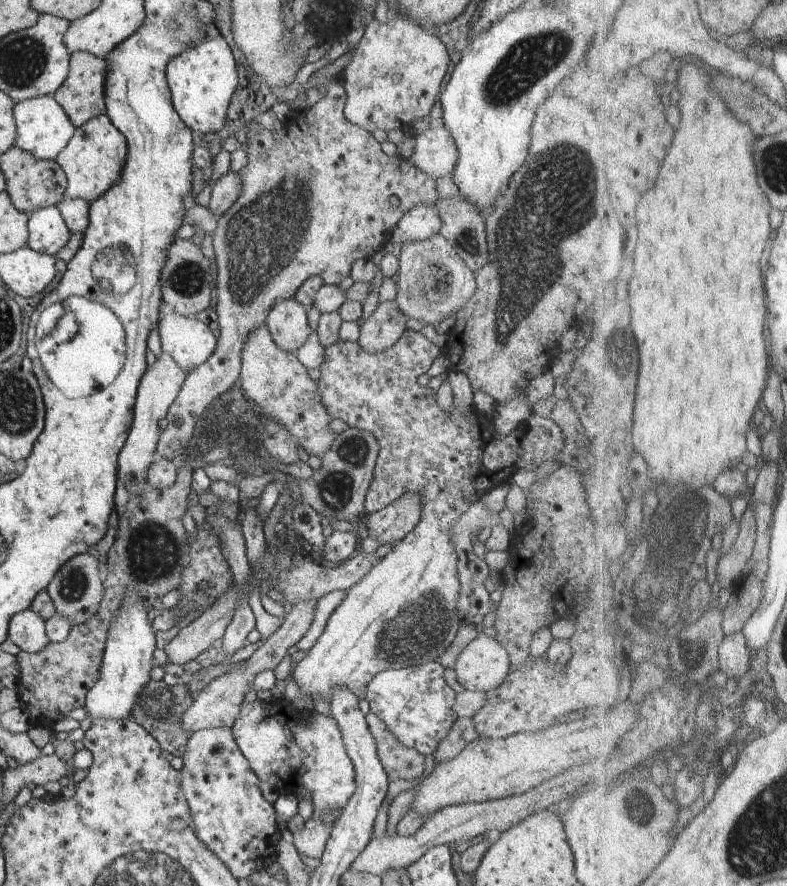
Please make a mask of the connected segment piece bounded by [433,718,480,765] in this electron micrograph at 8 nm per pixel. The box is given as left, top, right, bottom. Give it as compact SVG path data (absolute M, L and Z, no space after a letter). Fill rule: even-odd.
M457 718L454 726L452 726L452 730L448 732L448 736L440 742L440 746L438 746L436 752L433 753L436 765L452 760L452 758L464 750L474 738L479 737L472 719Z

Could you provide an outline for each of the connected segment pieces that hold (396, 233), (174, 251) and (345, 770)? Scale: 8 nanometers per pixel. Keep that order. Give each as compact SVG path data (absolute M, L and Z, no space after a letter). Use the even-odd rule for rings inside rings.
M416 206L398 222L392 230L392 246L406 246L412 242L426 242L439 235L442 220L438 216L437 206Z
M175 240L166 250L166 264L160 272L161 298L165 308L173 310L181 317L192 317L206 310L212 302L212 286L214 286L212 264L204 256L199 246L192 240Z
M276 698L271 702L257 699L252 703L240 704L238 718L231 730L239 750L262 785L271 786L280 795L294 795L298 799L310 797L314 812L342 811L356 792L354 764L348 757L342 732L332 716L319 714L315 710L312 711L311 721L299 720L298 716L299 711L284 698Z

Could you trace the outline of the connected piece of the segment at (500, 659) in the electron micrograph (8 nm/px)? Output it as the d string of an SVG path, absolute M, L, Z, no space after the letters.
M480 631L458 655L454 670L464 689L488 694L504 682L510 666L504 646Z

